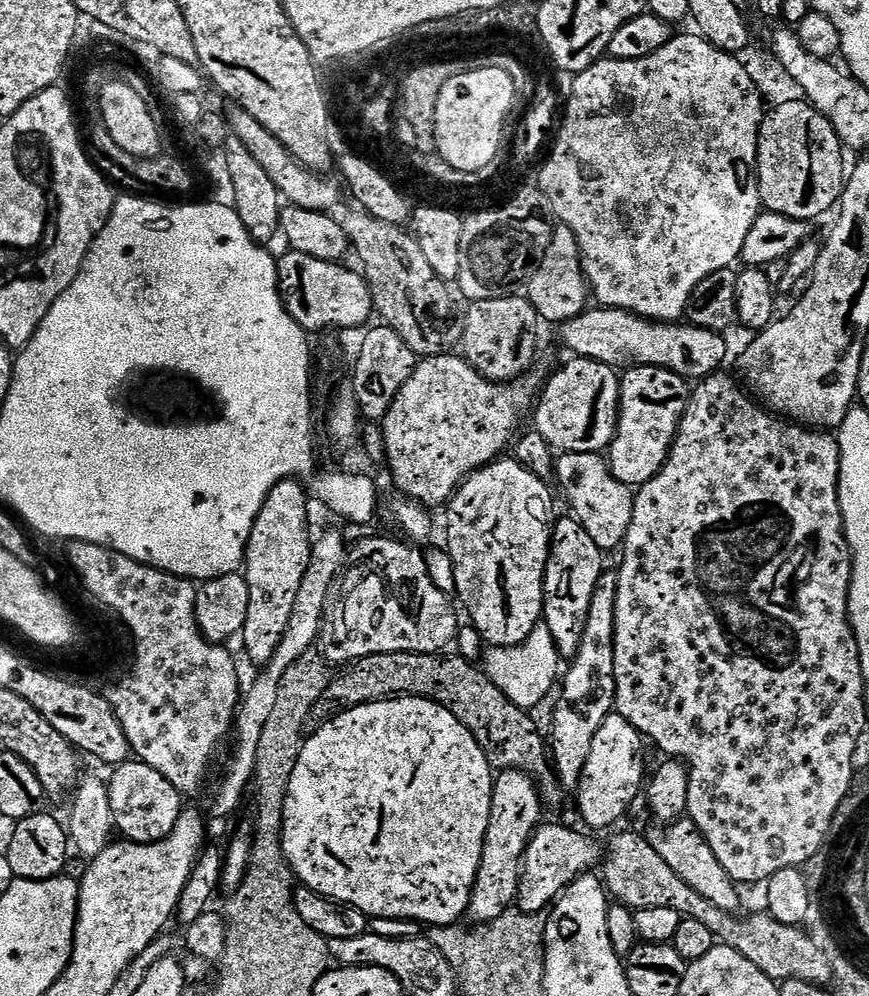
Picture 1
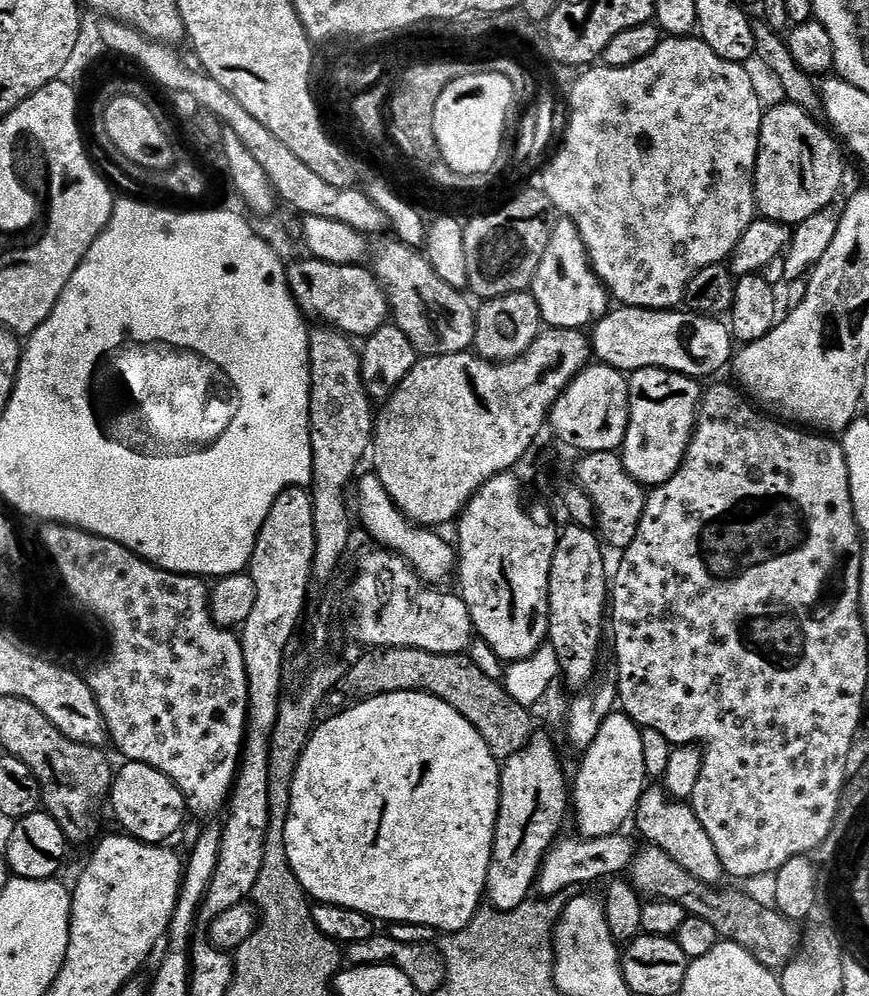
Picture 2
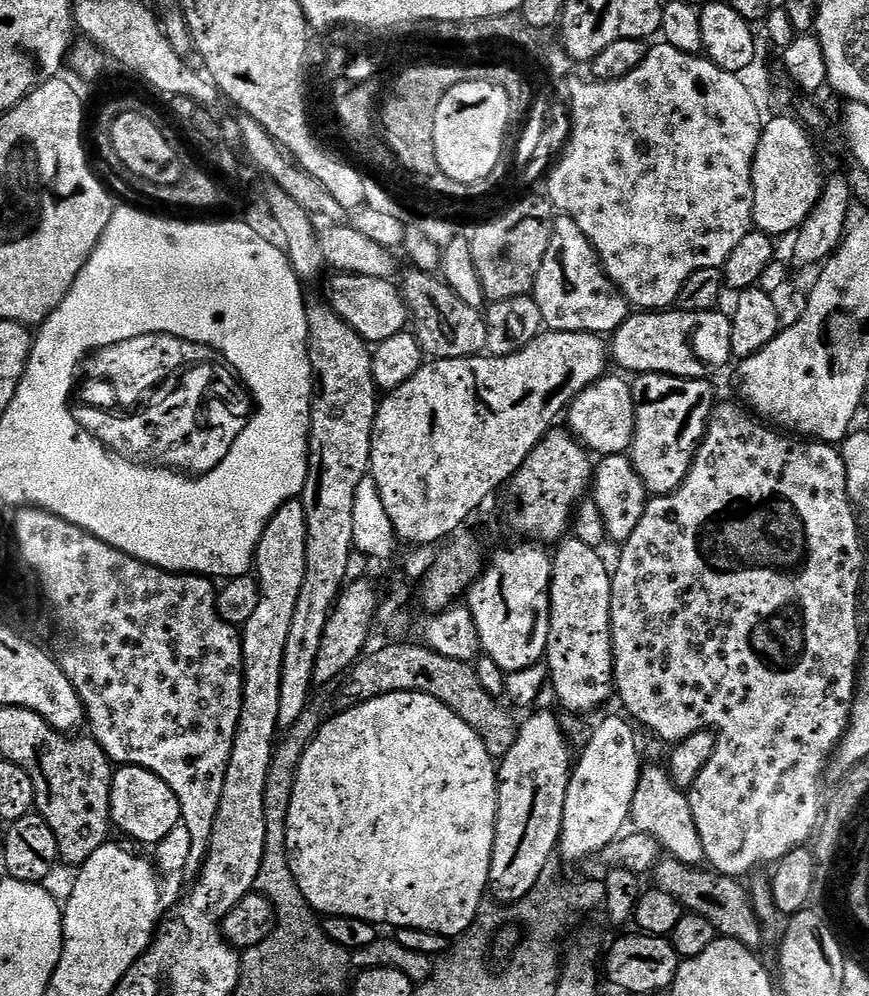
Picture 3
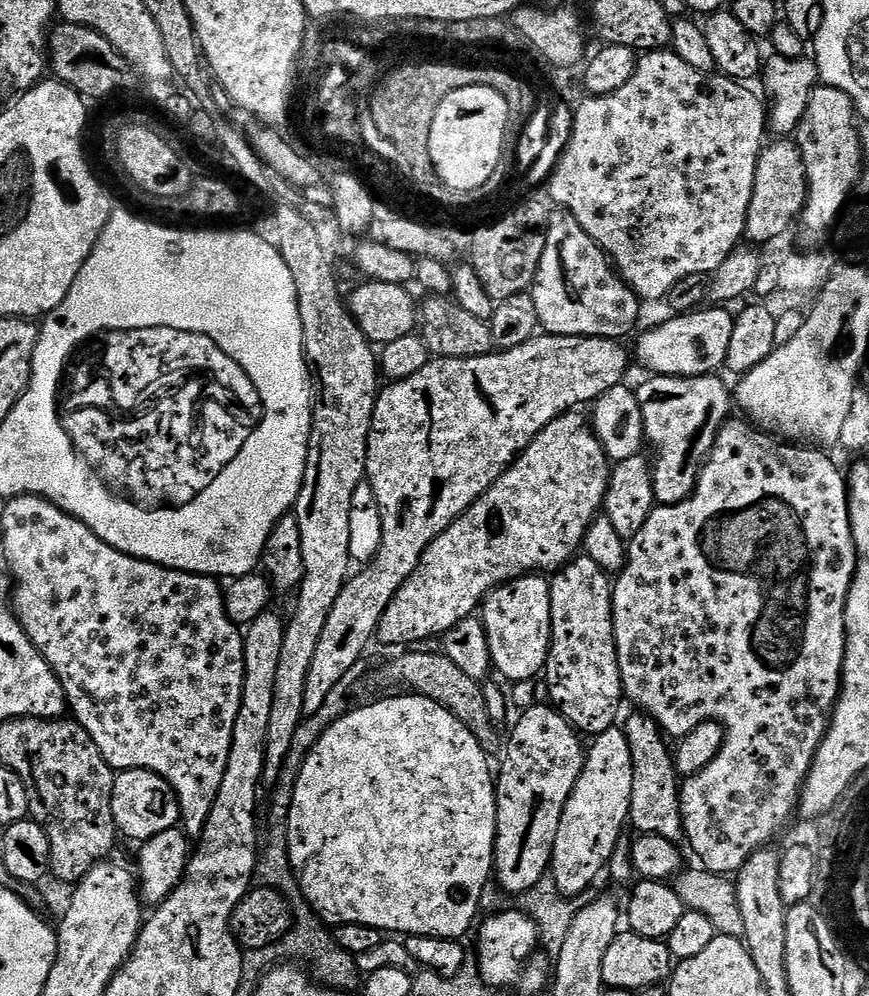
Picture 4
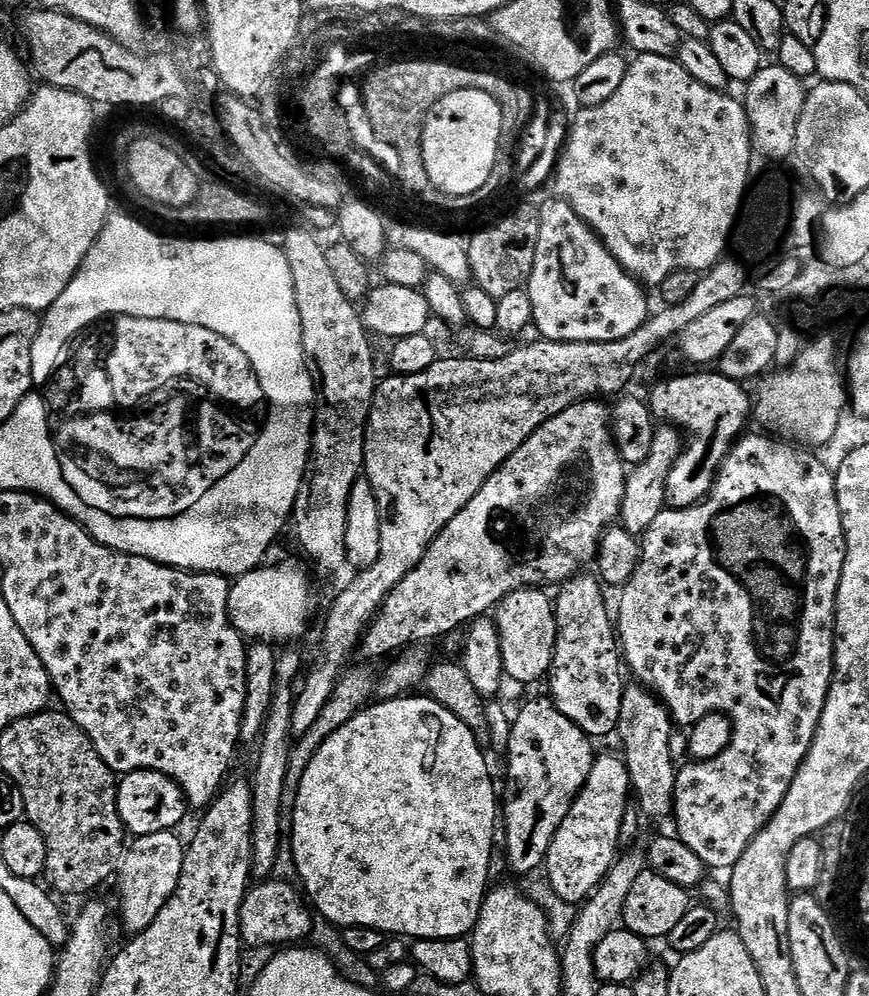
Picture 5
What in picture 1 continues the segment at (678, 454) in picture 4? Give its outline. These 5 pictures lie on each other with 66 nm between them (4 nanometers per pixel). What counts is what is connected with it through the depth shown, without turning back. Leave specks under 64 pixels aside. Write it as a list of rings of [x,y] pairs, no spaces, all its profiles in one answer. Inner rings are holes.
[[[642,364],[629,367],[620,376],[620,420],[616,423],[616,436],[606,449],[608,467],[618,482],[639,486],[650,482],[664,469],[680,419],[691,399],[689,381],[668,368]]]

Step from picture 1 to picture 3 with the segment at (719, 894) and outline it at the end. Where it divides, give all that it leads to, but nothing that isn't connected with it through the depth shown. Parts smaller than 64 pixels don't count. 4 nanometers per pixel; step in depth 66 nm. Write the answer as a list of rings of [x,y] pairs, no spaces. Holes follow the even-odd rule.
[[[641,767],[638,790],[634,790],[630,824],[635,831],[658,841],[661,849],[671,859],[691,866],[705,863],[702,838],[694,826],[694,814],[690,810],[690,802],[687,795],[672,781],[672,775],[668,773],[667,767]]]

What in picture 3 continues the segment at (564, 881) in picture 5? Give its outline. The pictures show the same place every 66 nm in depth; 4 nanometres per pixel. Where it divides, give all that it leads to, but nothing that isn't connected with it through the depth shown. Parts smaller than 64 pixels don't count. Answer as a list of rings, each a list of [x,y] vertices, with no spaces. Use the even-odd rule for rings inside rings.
[[[623,715],[620,716],[606,717],[593,730],[568,780],[558,845],[559,855],[568,860],[587,861],[610,842],[621,839],[632,815],[634,790],[638,790],[642,761],[640,748],[636,745],[637,729]]]

